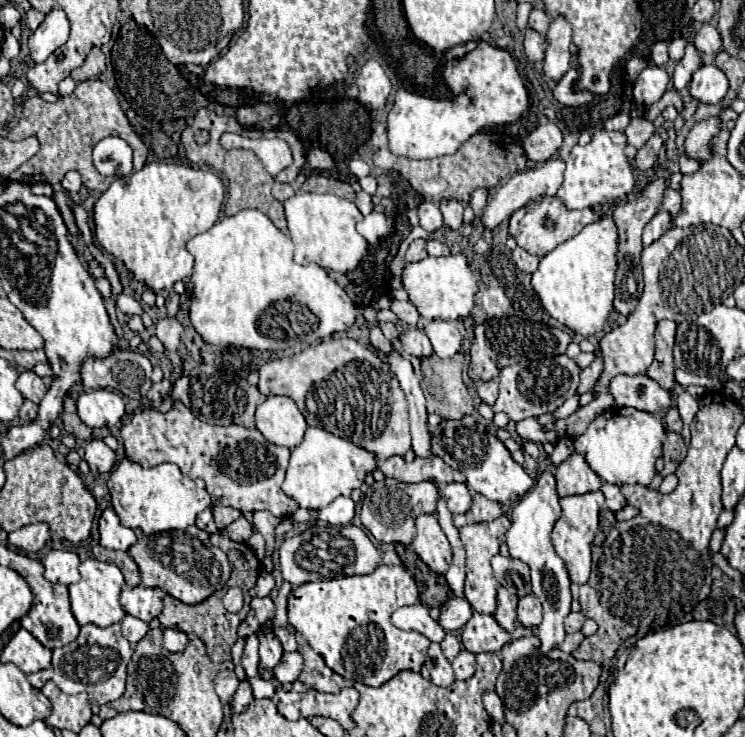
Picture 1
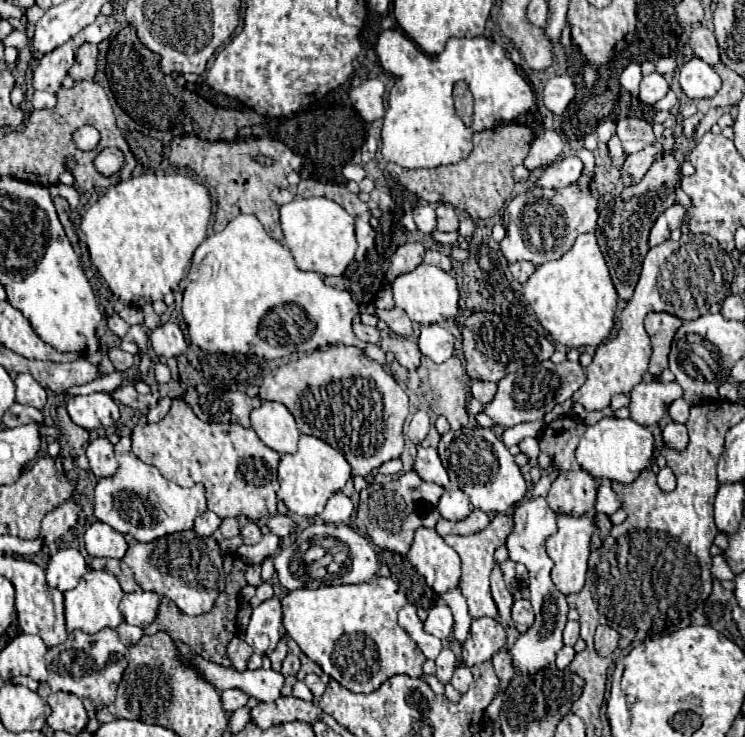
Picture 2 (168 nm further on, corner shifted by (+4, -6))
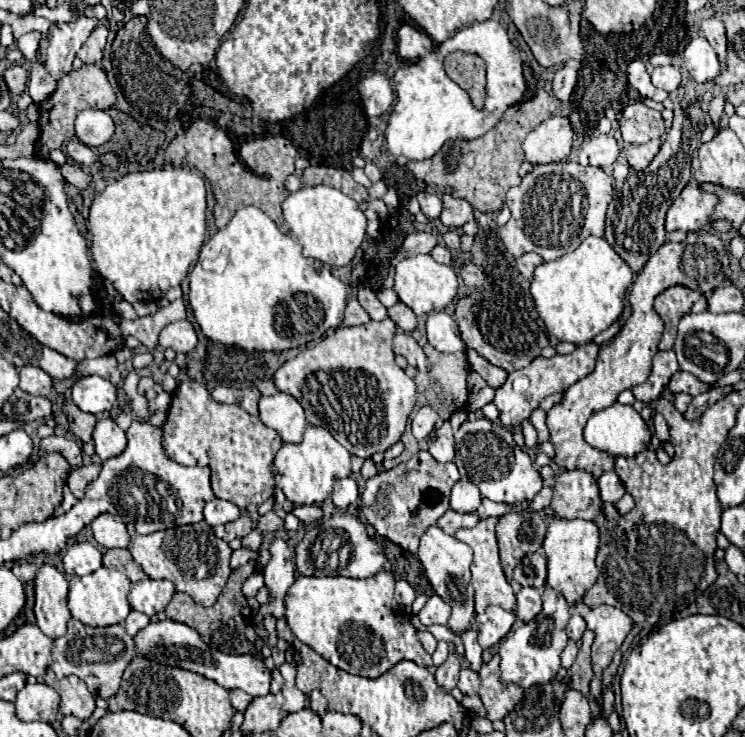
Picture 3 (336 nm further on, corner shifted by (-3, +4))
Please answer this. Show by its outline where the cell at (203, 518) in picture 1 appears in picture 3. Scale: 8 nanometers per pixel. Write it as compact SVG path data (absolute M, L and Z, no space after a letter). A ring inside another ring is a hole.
M214 498L206 504L204 508L204 520L210 524L210 526L216 526L216 524L228 524L232 520L238 520L240 518L240 508L228 500L220 500L220 498Z

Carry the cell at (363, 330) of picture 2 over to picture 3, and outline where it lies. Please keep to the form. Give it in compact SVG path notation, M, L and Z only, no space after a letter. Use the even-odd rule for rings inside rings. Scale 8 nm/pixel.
M350 296L348 298L348 304L346 304L346 310L344 310L344 324L346 326L360 326L360 324L366 324L370 322L370 316L364 312L364 308L358 304L356 296Z

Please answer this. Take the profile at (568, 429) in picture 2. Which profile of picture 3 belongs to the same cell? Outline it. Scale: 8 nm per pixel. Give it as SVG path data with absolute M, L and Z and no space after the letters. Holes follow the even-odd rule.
M688 232L686 240L680 244L666 242L658 248L658 252L644 264L644 268L636 274L636 280L630 288L630 308L632 314L606 346L600 348L596 368L592 374L580 378L572 388L566 388L562 394L562 402L552 406L546 412L546 426L550 430L550 442L556 448L554 462L560 468L566 470L584 470L596 478L600 478L604 472L614 470L614 458L606 452L600 452L592 448L584 436L582 430L586 426L586 420L594 410L608 408L616 402L618 394L622 390L632 390L634 386L648 380L652 370L652 358L658 352L658 344L664 331L664 323L658 316L658 312L652 308L654 298L676 284L688 286L688 288L700 288L698 276L716 276L716 284L720 284L726 278L728 272L728 254L726 246L722 244L718 234L712 232Z

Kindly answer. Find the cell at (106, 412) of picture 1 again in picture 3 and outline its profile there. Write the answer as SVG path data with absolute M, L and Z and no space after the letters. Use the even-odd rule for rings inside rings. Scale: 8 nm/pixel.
M82 376L72 386L72 402L90 414L106 412L116 404L116 386L102 376Z

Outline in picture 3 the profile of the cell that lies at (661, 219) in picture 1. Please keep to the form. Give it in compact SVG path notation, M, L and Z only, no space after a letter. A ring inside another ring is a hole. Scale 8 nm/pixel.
M688 184L666 214L666 232L700 232L710 222L718 202L718 194L706 192L698 184Z

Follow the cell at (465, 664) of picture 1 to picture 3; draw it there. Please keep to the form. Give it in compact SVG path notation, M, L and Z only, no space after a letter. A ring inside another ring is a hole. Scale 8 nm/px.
M464 668L464 670L460 672L458 688L460 688L462 694L468 694L468 696L478 694L478 688L480 688L480 676L478 676L476 672L472 672L470 668Z

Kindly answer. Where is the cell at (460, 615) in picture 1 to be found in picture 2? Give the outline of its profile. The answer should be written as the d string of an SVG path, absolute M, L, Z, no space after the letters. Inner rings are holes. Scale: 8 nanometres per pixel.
M435 604L433 608L429 608L429 616L423 622L425 630L437 638L447 638L453 630L453 614L451 608L447 604Z

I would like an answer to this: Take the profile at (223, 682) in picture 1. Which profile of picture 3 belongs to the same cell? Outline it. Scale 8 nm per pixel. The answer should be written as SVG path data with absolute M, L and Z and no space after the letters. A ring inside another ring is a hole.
M230 690L230 702L236 710L244 712L248 708L248 704L252 702L252 696L248 696L244 690Z

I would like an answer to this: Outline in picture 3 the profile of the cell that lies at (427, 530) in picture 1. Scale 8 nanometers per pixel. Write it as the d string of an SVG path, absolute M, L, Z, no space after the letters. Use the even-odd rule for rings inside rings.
M430 526L426 530L426 534L420 540L420 548L418 548L418 560L424 566L424 576L428 578L428 582L432 584L434 592L452 606L452 614L448 618L448 628L458 634L458 632L466 632L472 628L474 624L474 590L470 586L470 564L472 564L472 550L468 548L468 544L456 540L454 536L448 536L444 530L440 530L438 526Z

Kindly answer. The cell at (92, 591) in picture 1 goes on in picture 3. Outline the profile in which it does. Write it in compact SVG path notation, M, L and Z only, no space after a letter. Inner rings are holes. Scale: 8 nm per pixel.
M102 566L100 570L92 572L88 576L70 578L68 608L76 620L80 620L82 624L88 624L88 626L104 628L104 626L112 626L112 624L120 624L126 620L126 616L130 612L130 604L126 600L128 592L130 592L130 580L122 572Z

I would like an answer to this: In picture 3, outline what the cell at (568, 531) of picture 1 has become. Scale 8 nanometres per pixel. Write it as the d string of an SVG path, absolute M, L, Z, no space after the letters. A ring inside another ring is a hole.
M554 518L548 524L544 538L544 552L548 560L548 578L546 584L560 592L570 606L582 602L584 594L594 586L600 572L596 566L596 555L600 541L599 529L594 522L588 520L562 520Z

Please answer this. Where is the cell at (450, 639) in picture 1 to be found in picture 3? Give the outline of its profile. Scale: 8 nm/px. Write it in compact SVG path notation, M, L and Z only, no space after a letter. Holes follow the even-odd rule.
M450 654L448 660L436 668L436 682L444 688L444 690L452 690L458 684L458 674L460 674L460 662L456 654Z

